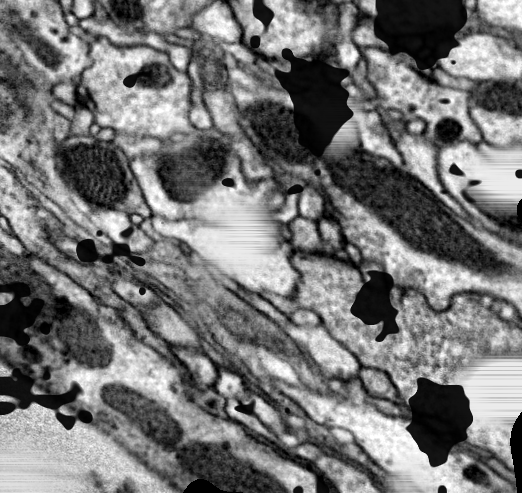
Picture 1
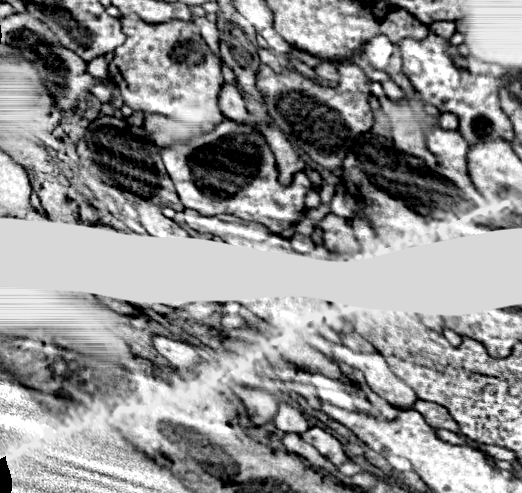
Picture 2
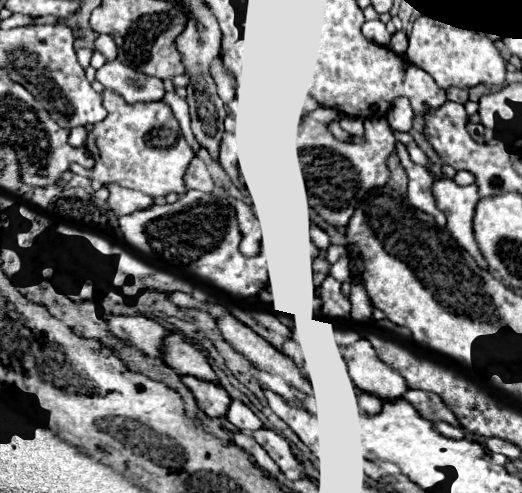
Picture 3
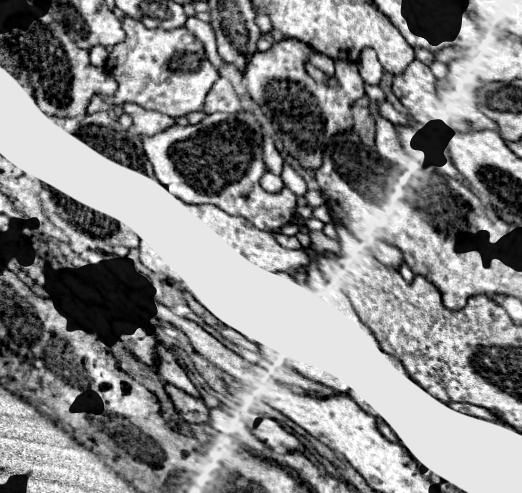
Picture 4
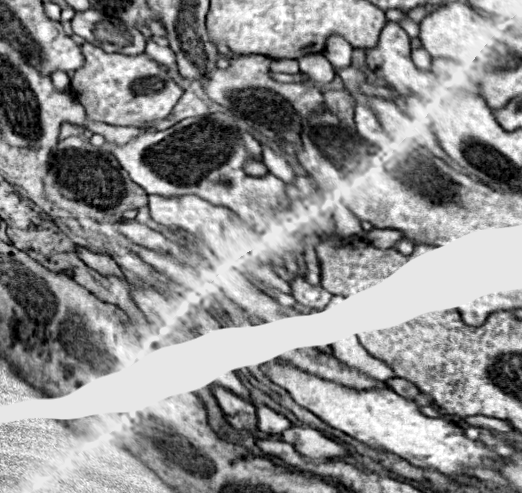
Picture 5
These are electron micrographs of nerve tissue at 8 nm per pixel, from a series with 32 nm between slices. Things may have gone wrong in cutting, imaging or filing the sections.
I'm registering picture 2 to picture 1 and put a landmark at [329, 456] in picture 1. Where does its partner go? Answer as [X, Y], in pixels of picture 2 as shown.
[386, 484]

